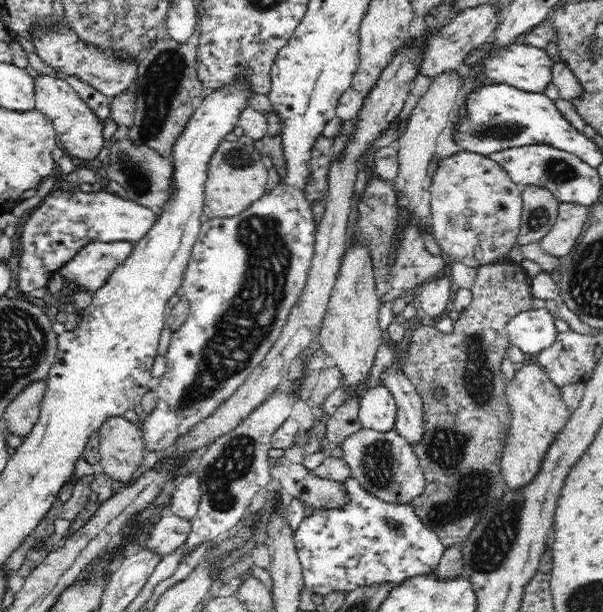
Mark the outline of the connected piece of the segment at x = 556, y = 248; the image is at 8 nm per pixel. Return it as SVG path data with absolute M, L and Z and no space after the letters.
M560 203L555 224L539 242L541 248L557 258L571 253L587 225L587 210L579 203Z

